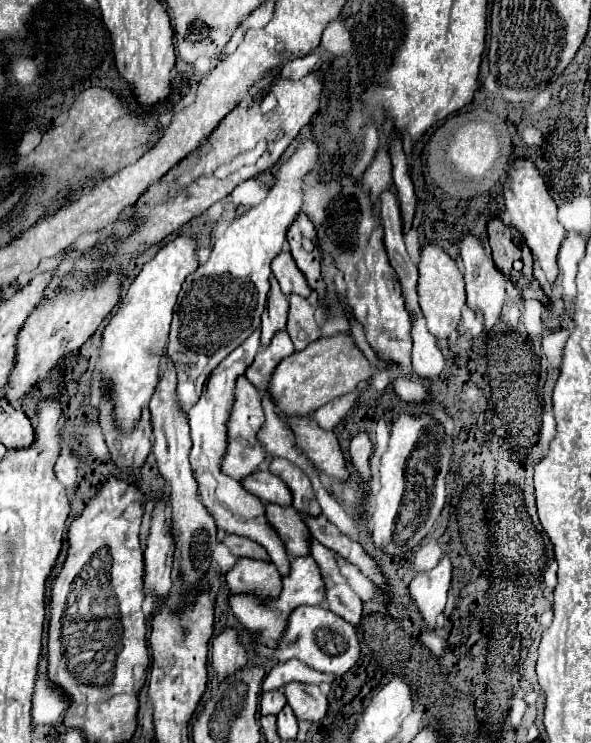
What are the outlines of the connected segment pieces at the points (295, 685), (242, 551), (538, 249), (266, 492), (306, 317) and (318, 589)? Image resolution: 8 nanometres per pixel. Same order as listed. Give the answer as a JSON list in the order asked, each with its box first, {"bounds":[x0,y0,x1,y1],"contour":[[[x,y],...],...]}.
[{"bounds":[283,682,327,720],"contour":[[[289,682],[283,688],[287,696],[287,704],[293,708],[297,718],[303,720],[321,720],[327,712],[327,696],[319,690],[317,684],[303,684],[303,682]]]},{"bounds":[223,534,269,560],"contour":[[[227,534],[227,536],[223,538],[223,544],[225,544],[225,546],[231,550],[231,554],[235,554],[235,556],[249,556],[249,558],[269,560],[267,550],[265,550],[261,544],[249,540],[249,538],[245,538],[245,536]]]},{"bounds":[503,158,567,282],"contour":[[[519,158],[519,160],[513,162],[513,166],[509,170],[509,178],[505,182],[505,192],[503,194],[505,194],[505,210],[509,214],[511,226],[521,234],[523,242],[527,244],[531,254],[537,258],[537,262],[543,268],[547,280],[555,282],[557,274],[559,274],[557,252],[559,252],[561,242],[567,236],[567,230],[559,224],[557,204],[549,196],[549,190],[547,190],[541,174],[537,172],[537,168],[533,166],[531,160]]]},{"bounds":[239,470,291,506],"contour":[[[255,470],[253,474],[241,478],[239,482],[247,492],[255,494],[261,502],[291,506],[291,492],[287,484],[281,478],[273,476],[269,470]]]},{"bounds":[287,294,319,350],"contour":[[[291,294],[289,296],[289,318],[287,318],[287,332],[295,344],[295,350],[303,350],[309,342],[319,338],[319,326],[313,318],[313,308],[303,296]]]},{"bounds":[229,556,325,646],"contour":[[[297,556],[291,558],[289,574],[281,576],[283,588],[277,598],[261,598],[257,594],[229,594],[229,608],[235,618],[251,632],[259,632],[261,642],[267,646],[275,646],[277,638],[285,630],[285,622],[289,614],[301,604],[321,604],[325,600],[325,586],[319,574],[319,566],[311,556]]]}]

